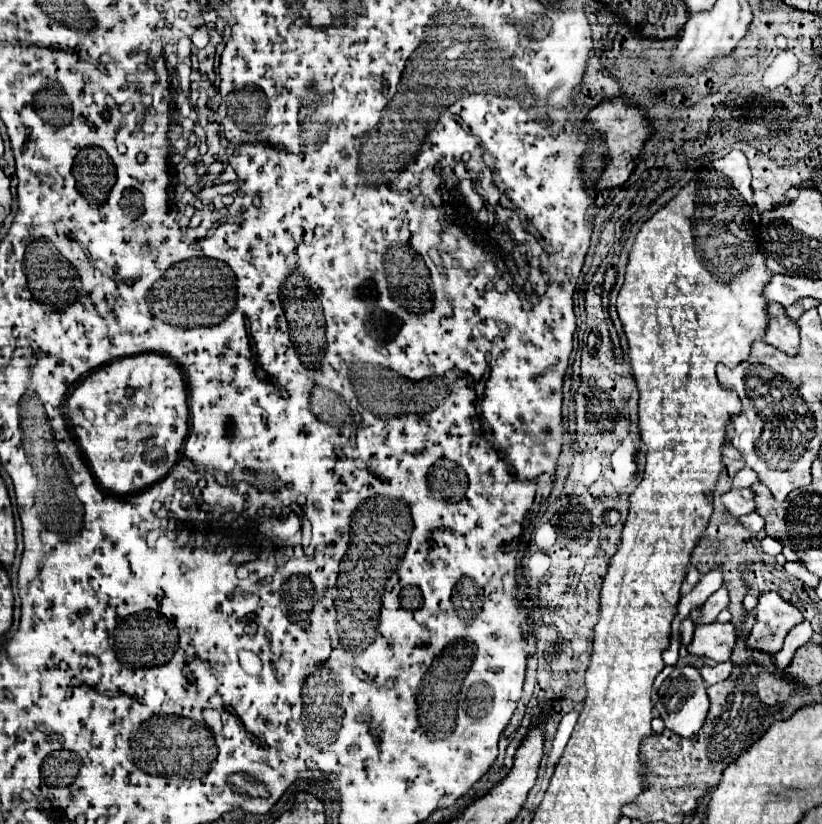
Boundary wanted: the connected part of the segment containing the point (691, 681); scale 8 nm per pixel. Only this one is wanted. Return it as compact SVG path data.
M676 666L676 670L664 680L664 684L658 690L658 702L656 702L658 714L666 722L666 728L682 738L692 738L700 732L704 718L708 714L708 706L710 702L706 696L706 684L700 672L692 666L686 666L686 668Z

